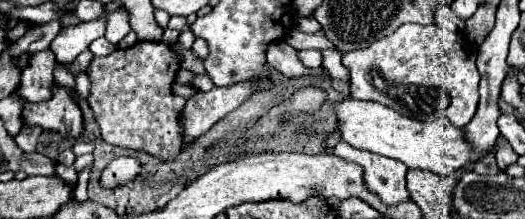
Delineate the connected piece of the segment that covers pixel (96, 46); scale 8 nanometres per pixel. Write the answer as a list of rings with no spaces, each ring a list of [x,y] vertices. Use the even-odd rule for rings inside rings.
[[[100,37],[100,39],[96,39],[96,41],[92,41],[90,43],[90,51],[98,57],[98,55],[108,55],[112,49],[118,49],[116,45],[112,45],[106,37]]]

